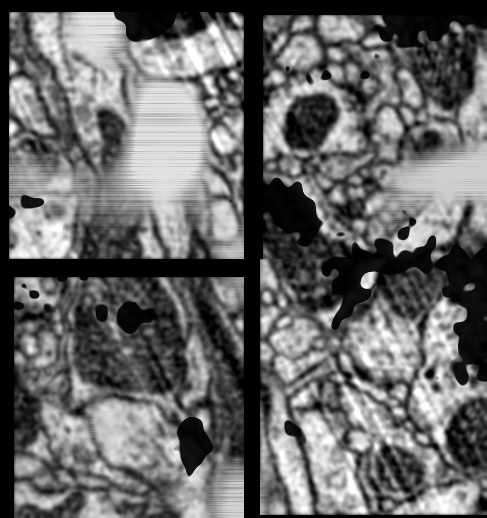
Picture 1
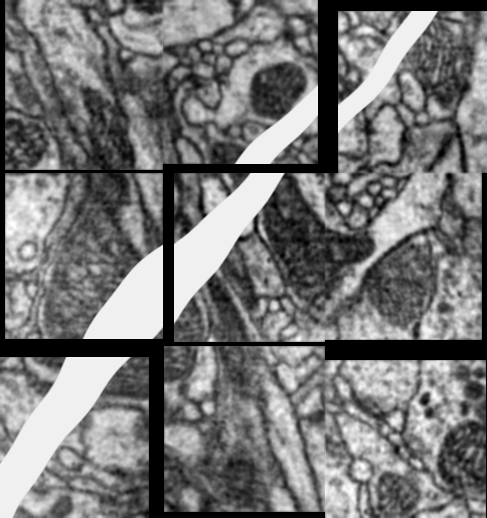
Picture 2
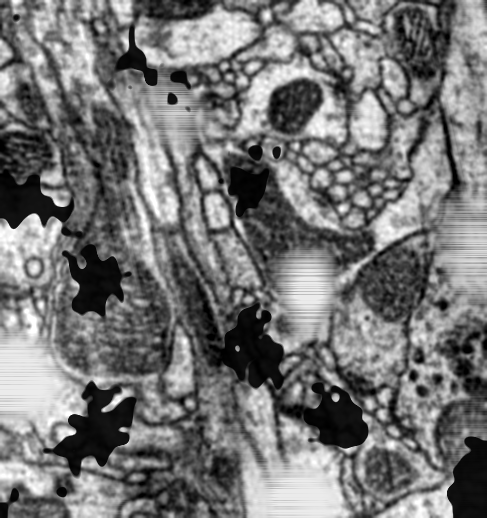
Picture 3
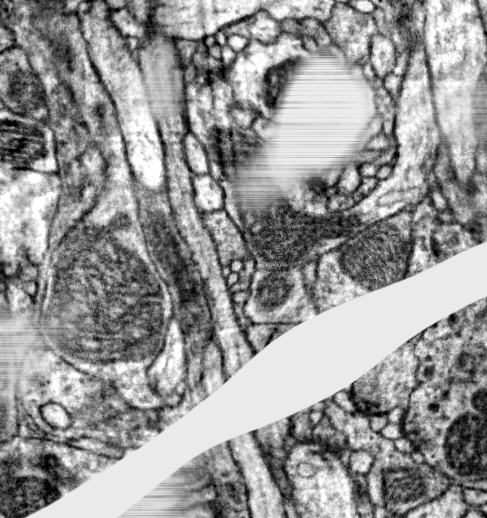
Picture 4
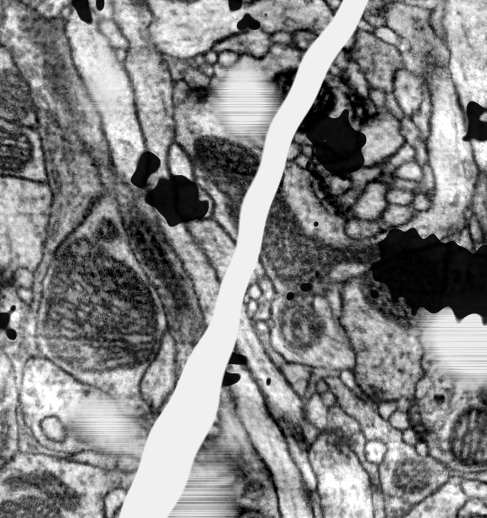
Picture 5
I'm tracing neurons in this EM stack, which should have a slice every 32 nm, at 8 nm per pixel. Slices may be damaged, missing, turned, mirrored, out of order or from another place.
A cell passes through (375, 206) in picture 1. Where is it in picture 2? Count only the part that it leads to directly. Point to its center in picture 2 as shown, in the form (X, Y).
(359, 184)

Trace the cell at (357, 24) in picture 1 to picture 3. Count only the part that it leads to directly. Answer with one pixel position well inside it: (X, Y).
(309, 15)

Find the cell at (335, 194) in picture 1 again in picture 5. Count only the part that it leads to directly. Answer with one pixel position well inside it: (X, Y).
(334, 185)

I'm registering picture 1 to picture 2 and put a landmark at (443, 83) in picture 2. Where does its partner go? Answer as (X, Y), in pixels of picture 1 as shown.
(442, 83)

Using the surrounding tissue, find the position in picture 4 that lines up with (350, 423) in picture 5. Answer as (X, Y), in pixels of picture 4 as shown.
(337, 436)

